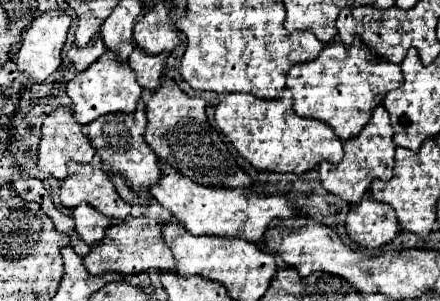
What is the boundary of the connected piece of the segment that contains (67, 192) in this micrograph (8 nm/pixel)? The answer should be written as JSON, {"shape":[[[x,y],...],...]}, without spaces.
{"shape":[[[76,161],[68,165],[68,177],[60,187],[60,201],[66,209],[88,203],[98,213],[118,221],[130,217],[130,205],[116,193],[110,175],[94,165],[82,165]]]}

